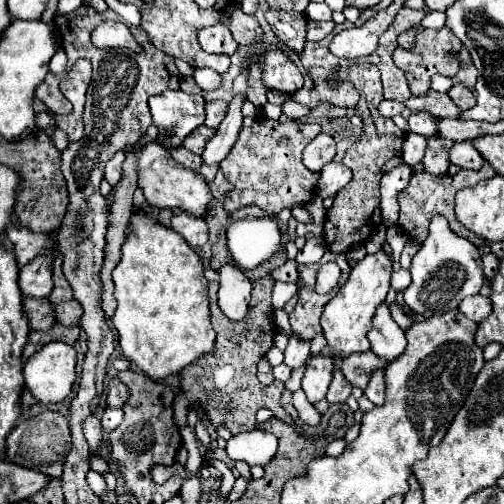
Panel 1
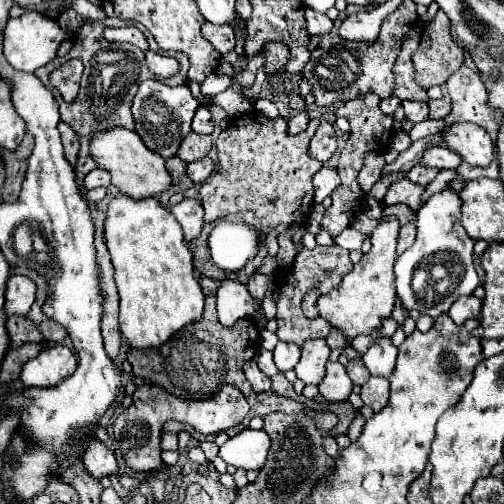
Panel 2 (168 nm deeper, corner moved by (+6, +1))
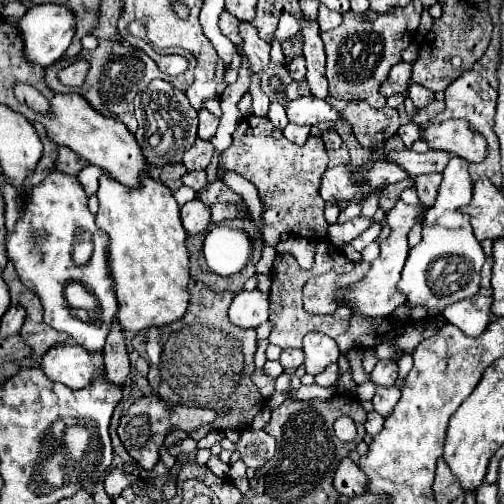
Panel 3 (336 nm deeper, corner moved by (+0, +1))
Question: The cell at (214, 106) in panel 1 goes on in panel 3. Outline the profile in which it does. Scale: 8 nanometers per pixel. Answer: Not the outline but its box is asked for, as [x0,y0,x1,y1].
[197,108,219,140]

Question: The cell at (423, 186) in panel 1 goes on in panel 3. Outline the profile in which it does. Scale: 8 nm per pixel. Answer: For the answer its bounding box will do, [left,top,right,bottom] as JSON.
[379,178,413,212]

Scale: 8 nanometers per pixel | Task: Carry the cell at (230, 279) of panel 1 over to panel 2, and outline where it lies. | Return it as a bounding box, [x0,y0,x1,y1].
[217,278,257,326]

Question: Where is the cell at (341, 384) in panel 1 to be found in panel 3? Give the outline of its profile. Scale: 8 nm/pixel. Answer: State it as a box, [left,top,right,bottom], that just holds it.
[315,364,339,386]

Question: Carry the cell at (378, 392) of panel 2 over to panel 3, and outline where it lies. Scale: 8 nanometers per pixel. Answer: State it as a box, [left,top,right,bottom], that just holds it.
[371,386,401,418]

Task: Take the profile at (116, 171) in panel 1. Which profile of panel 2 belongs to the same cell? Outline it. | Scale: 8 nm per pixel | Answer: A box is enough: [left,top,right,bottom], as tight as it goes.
[85,168,111,190]

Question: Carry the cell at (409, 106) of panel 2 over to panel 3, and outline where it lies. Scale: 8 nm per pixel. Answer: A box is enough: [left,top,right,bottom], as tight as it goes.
[409,84,435,108]

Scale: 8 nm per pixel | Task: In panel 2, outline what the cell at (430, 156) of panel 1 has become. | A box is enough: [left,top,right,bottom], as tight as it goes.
[407,162,439,186]

